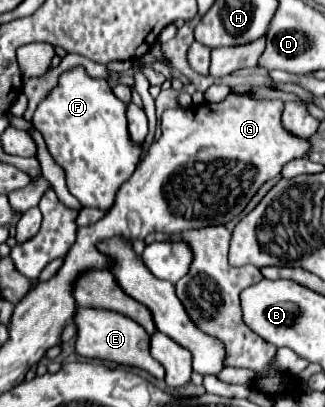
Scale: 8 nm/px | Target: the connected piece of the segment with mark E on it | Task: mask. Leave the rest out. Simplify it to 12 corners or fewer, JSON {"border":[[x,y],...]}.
{"border":[[105,309],[75,315],[77,353],[165,377],[149,335]]}

